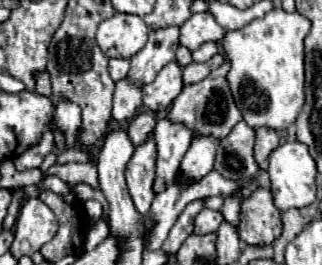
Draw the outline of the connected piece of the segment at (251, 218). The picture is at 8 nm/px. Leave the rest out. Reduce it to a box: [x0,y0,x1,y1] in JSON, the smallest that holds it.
[240,188,282,244]

